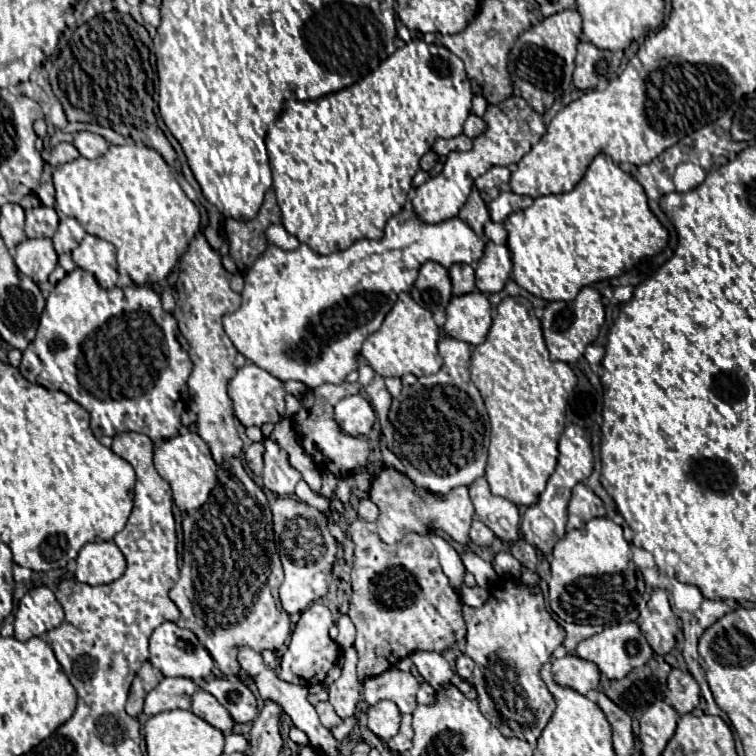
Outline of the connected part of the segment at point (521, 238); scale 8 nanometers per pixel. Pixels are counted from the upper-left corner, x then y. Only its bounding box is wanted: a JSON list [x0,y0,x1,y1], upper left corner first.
[504,153,668,301]

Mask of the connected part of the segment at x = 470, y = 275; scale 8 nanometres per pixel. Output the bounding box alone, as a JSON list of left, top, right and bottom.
[448,263,476,295]

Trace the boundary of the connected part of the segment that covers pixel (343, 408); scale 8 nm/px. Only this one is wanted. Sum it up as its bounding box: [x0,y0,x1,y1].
[334,395,376,437]

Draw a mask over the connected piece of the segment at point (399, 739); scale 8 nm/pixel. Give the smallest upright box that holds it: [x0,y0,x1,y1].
[387,715,412,754]

